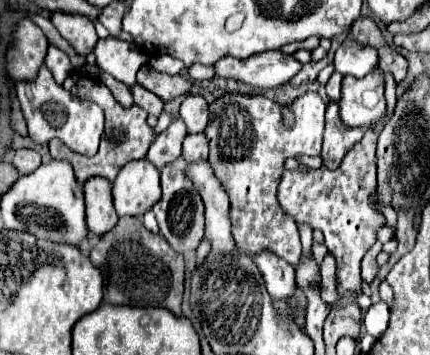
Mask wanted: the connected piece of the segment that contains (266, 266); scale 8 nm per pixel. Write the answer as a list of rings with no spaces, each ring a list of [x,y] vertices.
[[[262,250],[262,254],[252,254],[252,260],[258,266],[266,290],[272,298],[290,298],[294,294],[296,282],[292,264],[286,264],[276,254],[270,254],[270,250]]]

